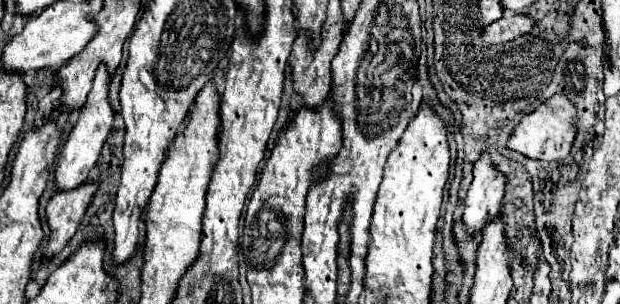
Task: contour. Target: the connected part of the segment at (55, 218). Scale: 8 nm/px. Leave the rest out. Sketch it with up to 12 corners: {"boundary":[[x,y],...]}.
{"boundary":[[96,183],[56,193],[46,207],[50,237],[54,257],[76,233]]}

